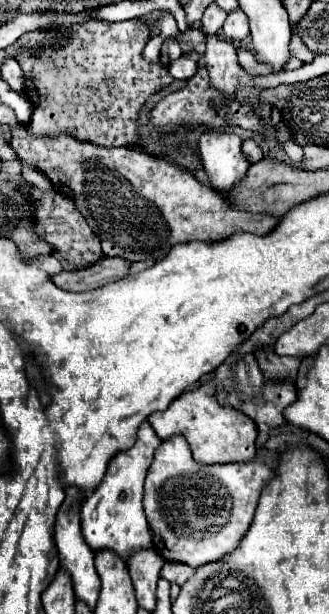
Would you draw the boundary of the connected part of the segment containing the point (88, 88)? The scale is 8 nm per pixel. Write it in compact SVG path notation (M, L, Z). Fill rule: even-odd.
M141 19L121 21L121 23L107 23L107 21L89 21L75 27L53 27L59 35L67 35L67 45L61 49L45 49L41 57L31 57L31 53L21 51L17 61L25 73L25 93L33 105L31 117L31 133L35 137L57 137L59 133L69 133L79 141L87 141L93 145L103 147L127 147L135 145L137 137L137 111L145 103L145 99L163 89L173 81L167 67L159 61L149 63L141 57L143 45L149 39L149 25Z

